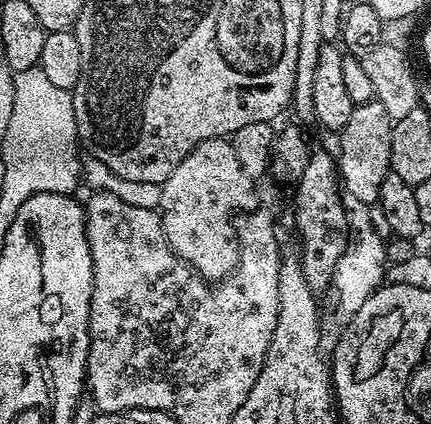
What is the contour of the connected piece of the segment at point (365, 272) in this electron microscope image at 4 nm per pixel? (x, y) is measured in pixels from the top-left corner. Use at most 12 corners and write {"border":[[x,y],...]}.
{"border":[[347,192],[348,230],[332,271],[336,311],[348,319],[384,284],[389,258],[370,206]]}

